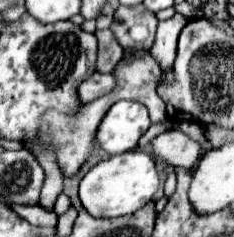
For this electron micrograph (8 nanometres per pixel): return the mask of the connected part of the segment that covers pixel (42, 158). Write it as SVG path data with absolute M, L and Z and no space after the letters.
M49 152L49 154L40 153L36 155L36 158L45 172L45 183L41 189L39 205L45 211L53 211L53 205L55 205L59 193L63 191L63 177L61 177L61 171L53 152Z

